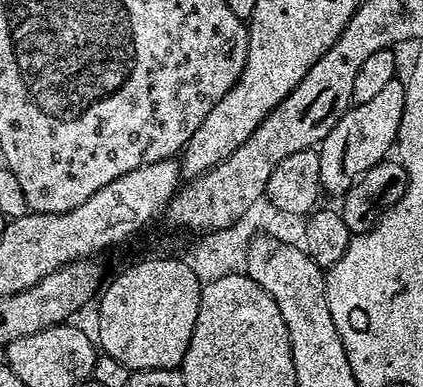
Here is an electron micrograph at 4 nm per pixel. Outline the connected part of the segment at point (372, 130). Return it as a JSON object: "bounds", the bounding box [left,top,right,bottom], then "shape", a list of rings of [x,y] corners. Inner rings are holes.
{"bounds":[317,77,407,196],"shape":[[[398,77],[389,80],[378,96],[368,102],[357,102],[350,110],[337,120],[333,132],[325,136],[325,140],[319,143],[317,149],[321,160],[321,187],[336,196],[347,193],[369,168],[373,168],[378,162],[384,161],[387,154],[392,153],[399,137],[399,125],[401,116],[405,112],[405,96],[407,87]]]}

